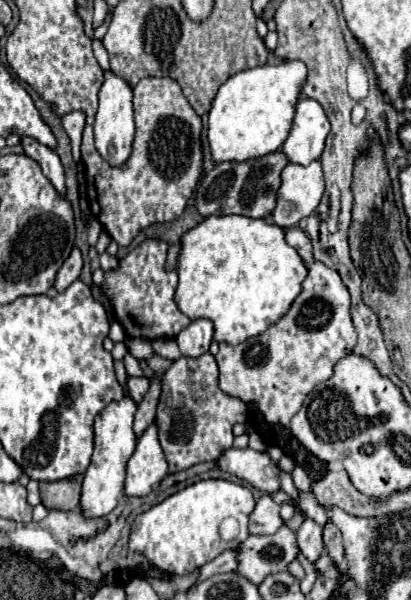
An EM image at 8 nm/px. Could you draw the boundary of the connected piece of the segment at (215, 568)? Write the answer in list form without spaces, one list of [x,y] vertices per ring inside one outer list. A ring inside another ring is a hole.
[[[224,551],[222,555],[218,555],[214,561],[208,561],[206,565],[202,565],[198,569],[198,581],[204,581],[216,573],[228,573],[236,569],[236,551]]]

